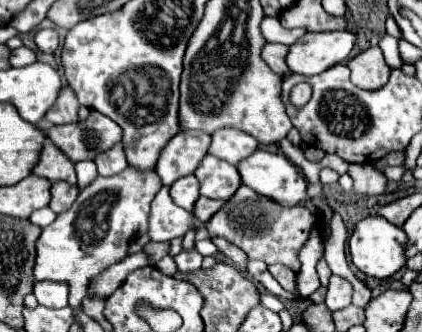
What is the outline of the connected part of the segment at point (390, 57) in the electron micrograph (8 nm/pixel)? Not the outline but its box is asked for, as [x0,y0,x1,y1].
[378,34,402,68]

